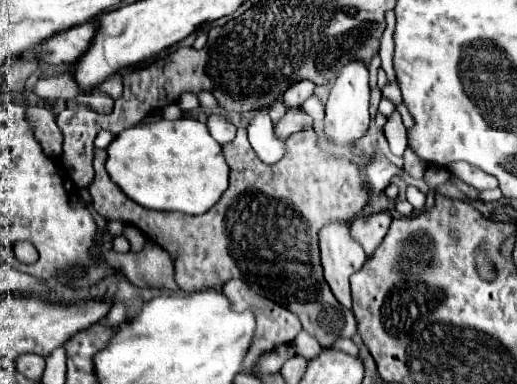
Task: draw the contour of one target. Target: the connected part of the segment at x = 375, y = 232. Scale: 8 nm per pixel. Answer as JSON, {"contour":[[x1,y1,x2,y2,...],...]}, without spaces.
{"contour":[[381,211,368,217,357,217,350,223,350,234,365,251,367,257,375,253,383,235,387,233,391,223,389,211]]}

